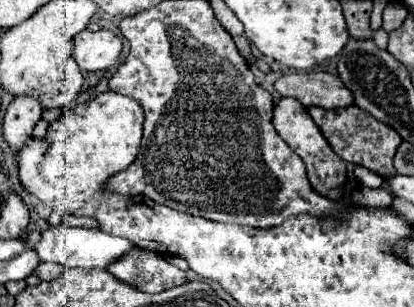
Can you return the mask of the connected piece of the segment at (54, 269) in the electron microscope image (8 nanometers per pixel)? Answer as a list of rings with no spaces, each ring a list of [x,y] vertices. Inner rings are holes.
[[[39,263],[37,269],[33,271],[33,275],[37,275],[41,281],[51,281],[61,273],[63,273],[61,265],[53,265],[53,263]]]

